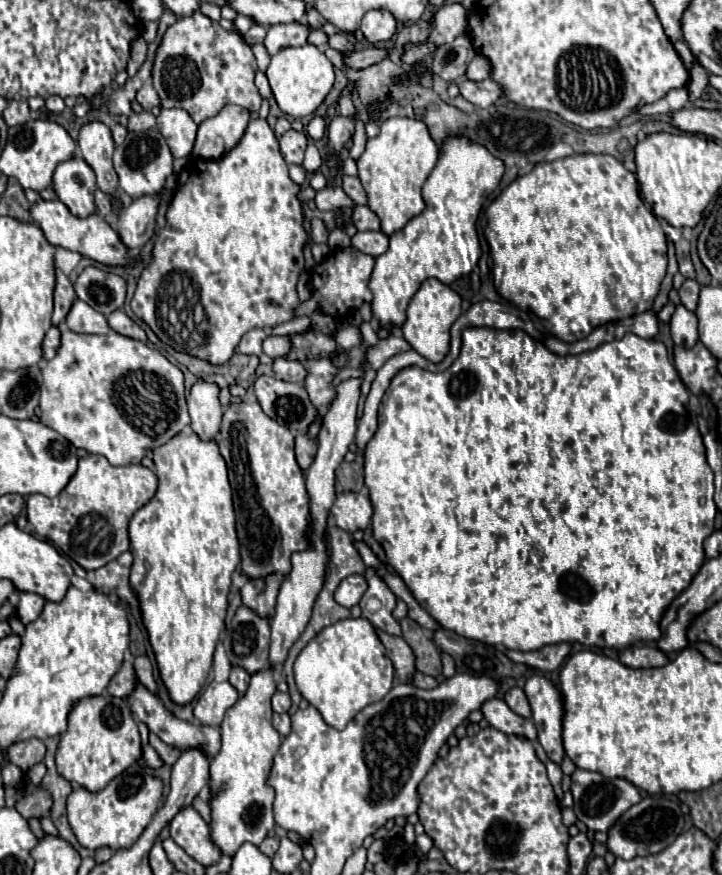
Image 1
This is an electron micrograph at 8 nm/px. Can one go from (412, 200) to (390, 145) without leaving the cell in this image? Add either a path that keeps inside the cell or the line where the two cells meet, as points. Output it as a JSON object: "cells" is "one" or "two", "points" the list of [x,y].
{"cells":"one","points":[[391,173]]}

